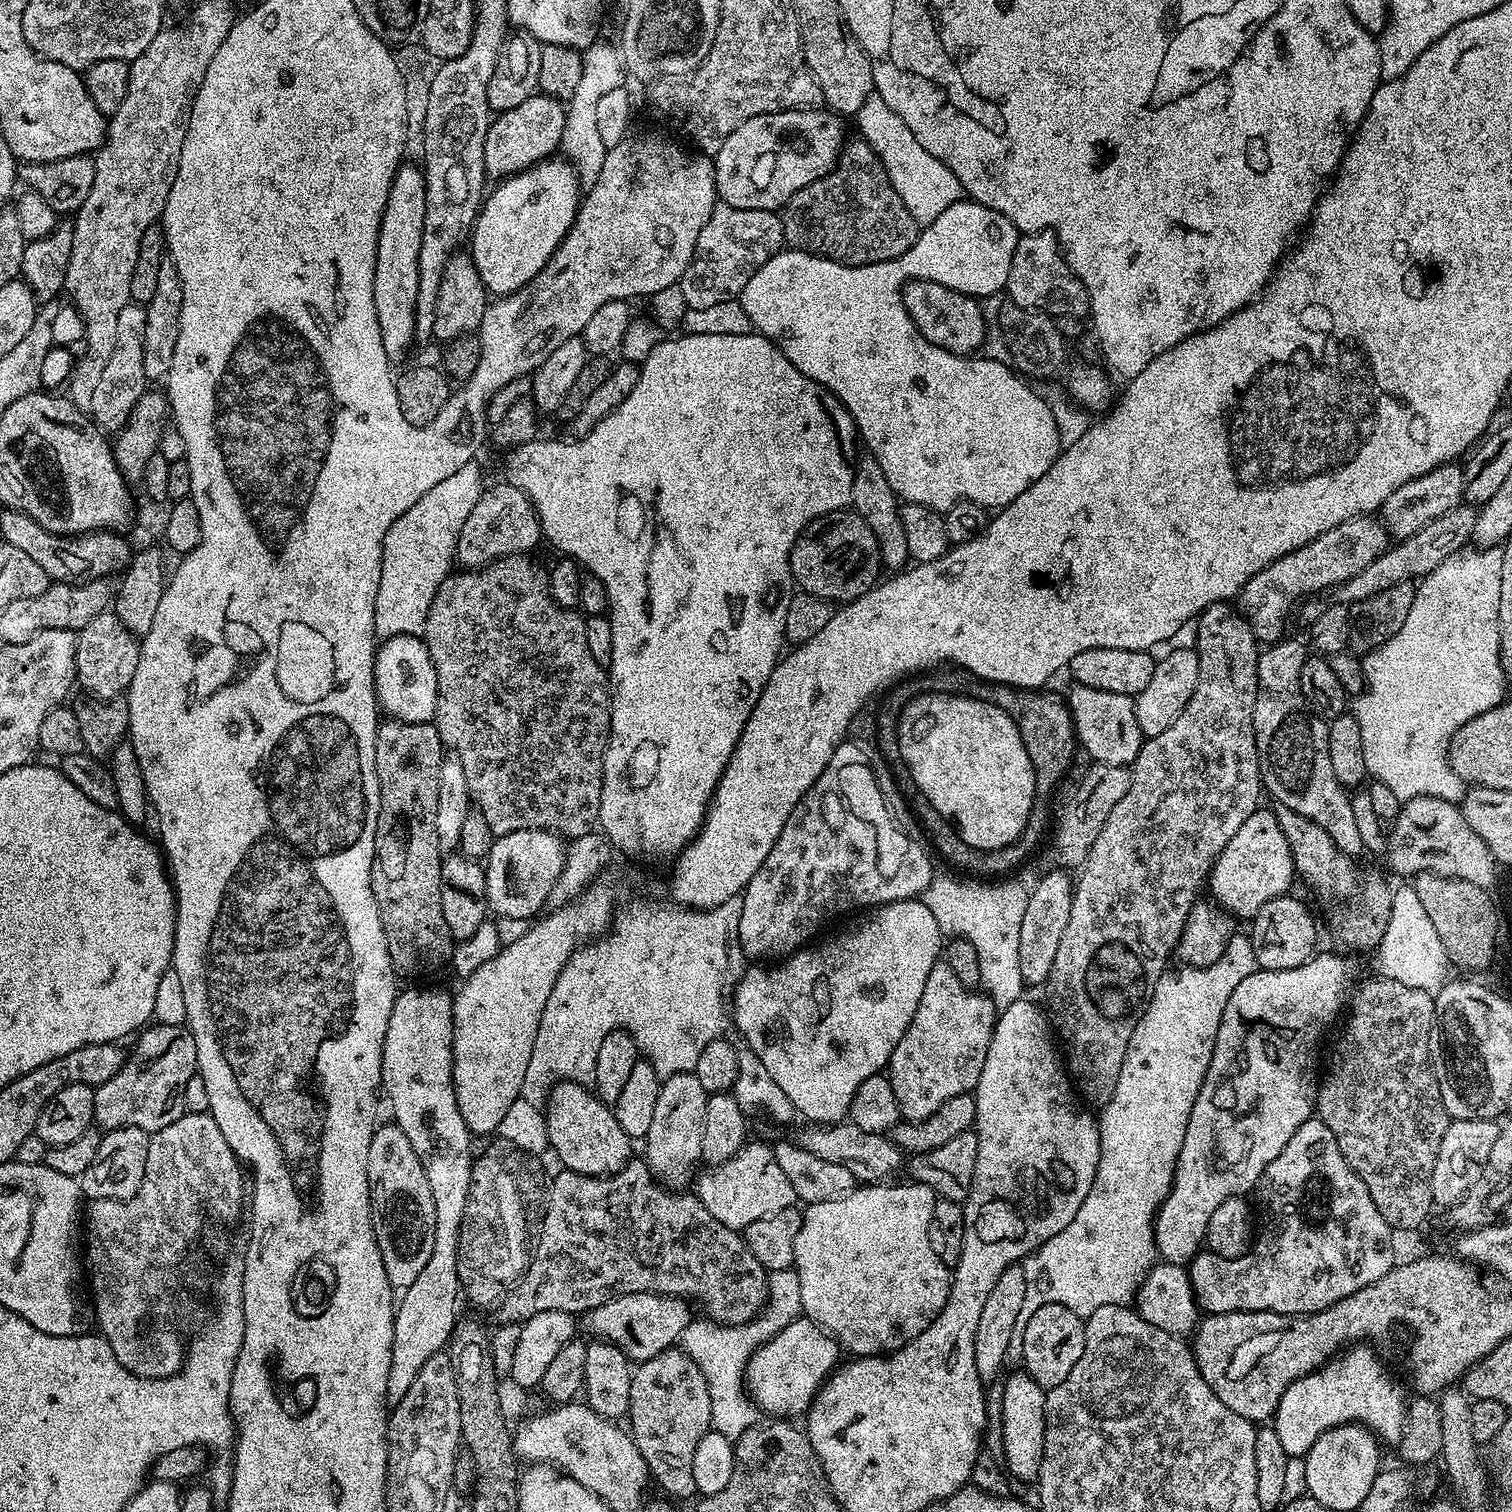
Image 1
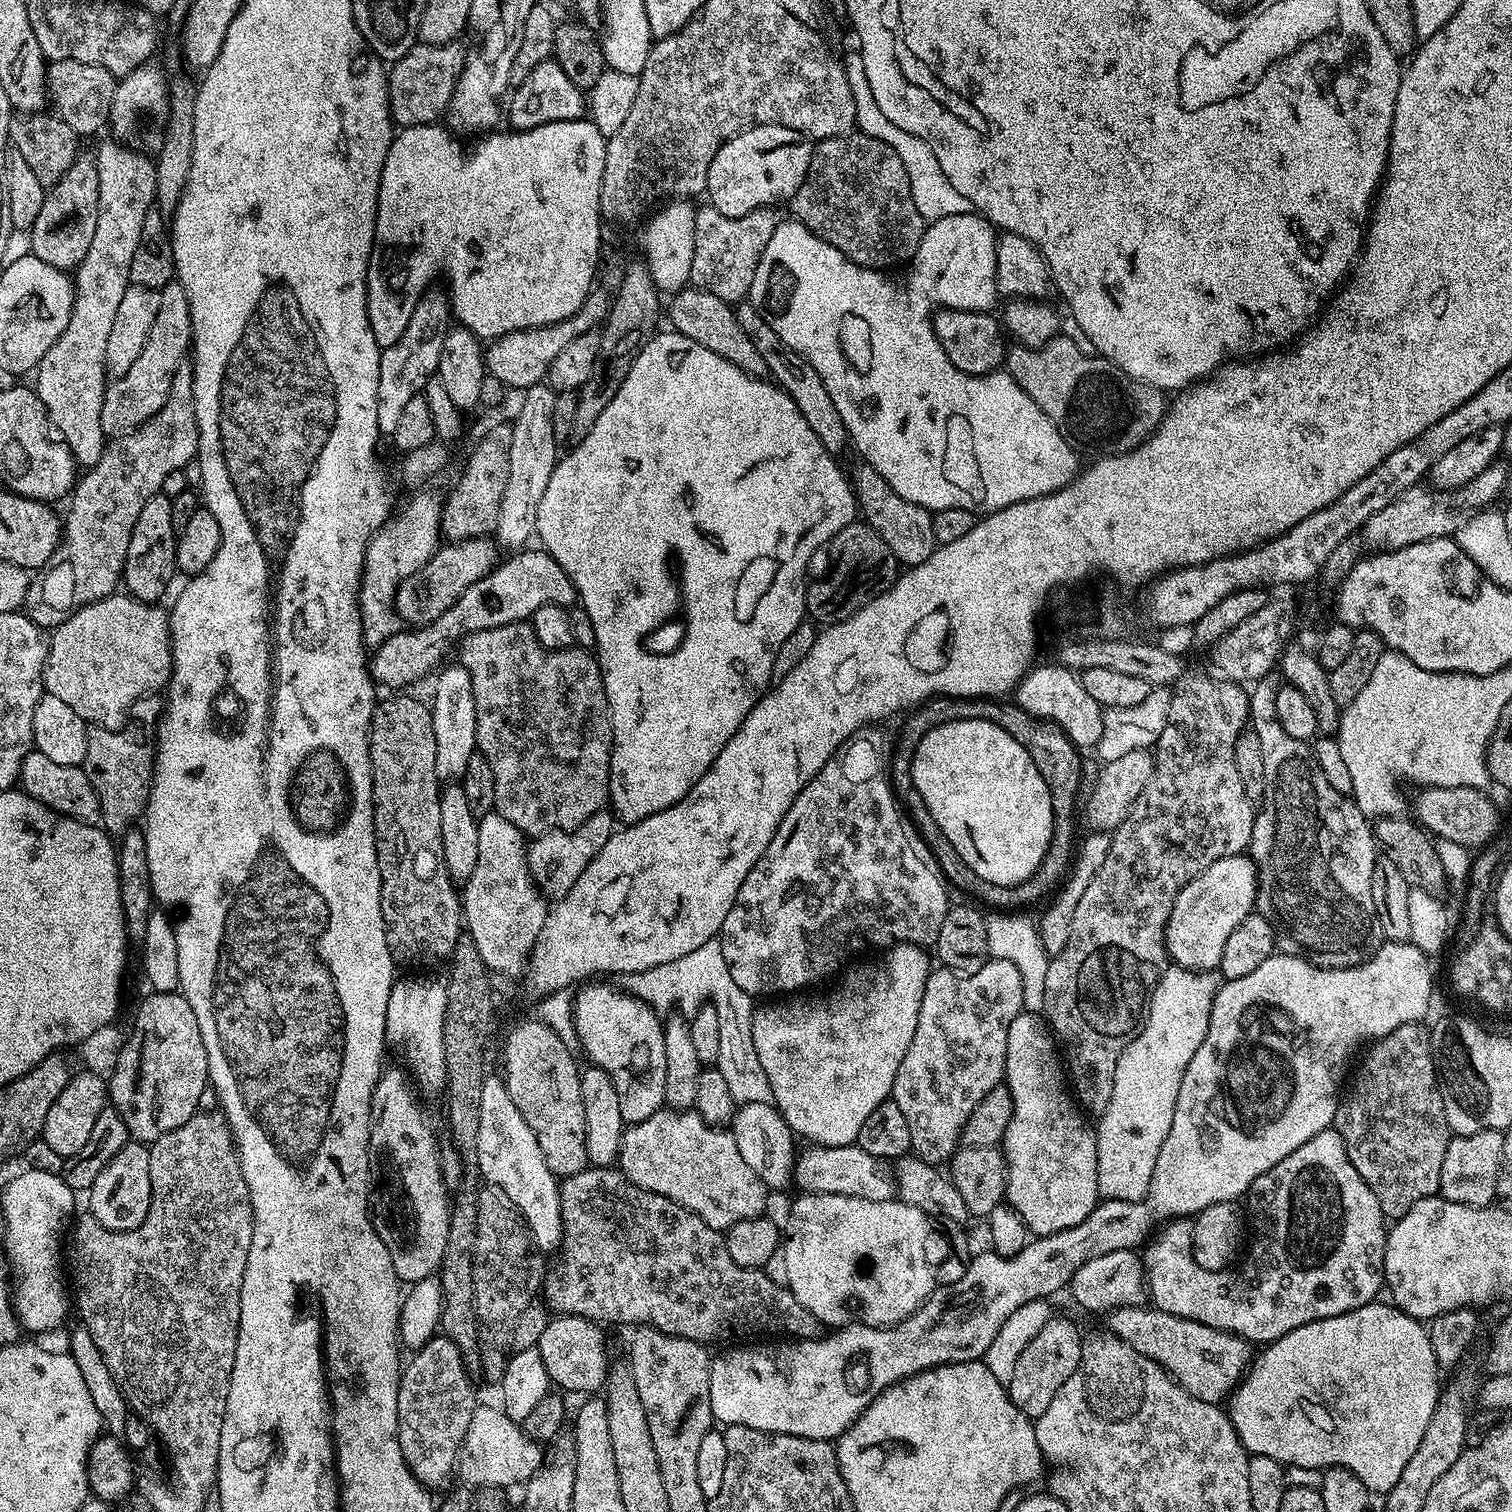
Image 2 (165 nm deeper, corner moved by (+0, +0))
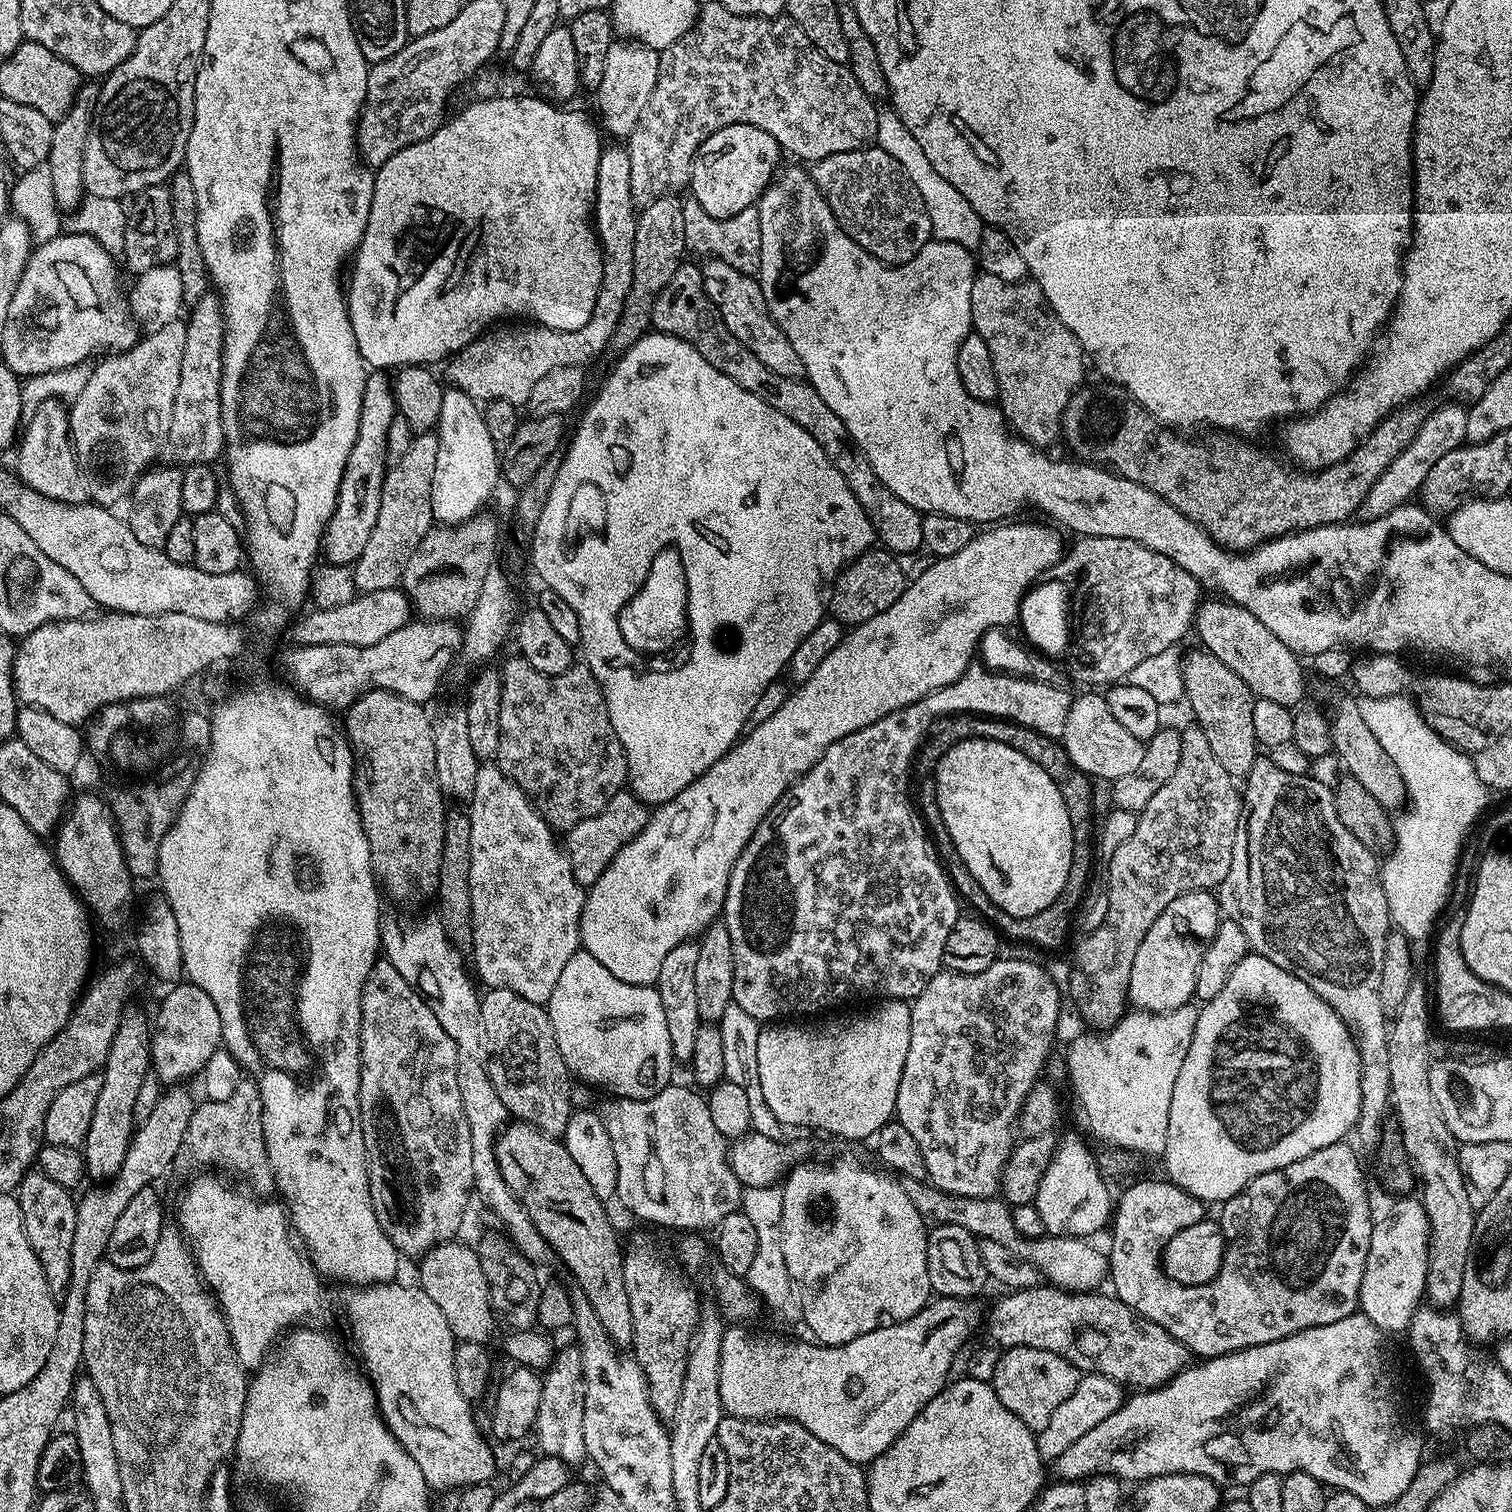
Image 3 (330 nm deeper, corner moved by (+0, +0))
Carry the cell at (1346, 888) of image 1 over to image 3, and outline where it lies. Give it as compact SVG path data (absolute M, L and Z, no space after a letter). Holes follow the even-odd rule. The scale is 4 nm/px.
M1197 650L1183 657L1184 696L1192 703L1195 723L1206 734L1214 758L1222 762L1226 774L1234 778L1246 778L1258 758L1258 745L1254 734L1254 706L1257 697L1252 695L1250 686L1209 652Z

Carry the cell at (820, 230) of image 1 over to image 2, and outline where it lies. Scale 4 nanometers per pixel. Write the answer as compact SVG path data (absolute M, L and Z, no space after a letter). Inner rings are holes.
M853 130L847 136L819 141L814 152L802 186L792 195L791 215L863 268L888 270L884 268L899 260L911 261L924 237L926 222L914 206L910 178L894 146Z

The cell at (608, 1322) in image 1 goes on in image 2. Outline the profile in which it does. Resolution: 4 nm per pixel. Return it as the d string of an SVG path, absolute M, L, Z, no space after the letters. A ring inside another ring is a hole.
M557 1315L549 1319L537 1348L542 1354L549 1381L555 1387L558 1385L561 1391L568 1390L582 1394L581 1396L590 1396L603 1389L610 1367L610 1359L608 1360L606 1356L606 1336L603 1331L605 1332L605 1329L595 1321L578 1316Z

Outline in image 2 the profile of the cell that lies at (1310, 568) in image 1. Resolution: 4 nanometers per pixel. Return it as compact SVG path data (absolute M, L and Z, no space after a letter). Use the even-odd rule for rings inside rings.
M1493 462L1486 470L1482 470L1482 474L1478 474L1478 478L1466 482L1464 488L1437 490L1431 486L1417 486L1406 490L1406 494L1398 494L1390 506L1378 510L1374 518L1364 523L1362 535L1365 545L1372 550L1391 550L1437 540L1443 536L1455 537L1459 528L1470 522L1470 518L1493 505L1490 503L1499 496L1507 480L1507 470L1500 462Z

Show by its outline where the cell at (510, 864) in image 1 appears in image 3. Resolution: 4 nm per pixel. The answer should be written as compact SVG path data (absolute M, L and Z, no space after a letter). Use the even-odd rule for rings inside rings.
M621 790L614 794L614 798L610 798L610 802L601 812L594 814L594 818L586 818L569 830L566 833L566 851L578 883L591 886L598 882L598 878L610 866L614 854L618 854L618 850L626 846L626 842L633 840L644 829L649 815L649 805L643 804L631 791Z

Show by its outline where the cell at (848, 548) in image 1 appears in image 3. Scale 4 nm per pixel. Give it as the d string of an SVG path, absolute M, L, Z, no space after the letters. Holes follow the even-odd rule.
M876 546L863 552L857 560L845 564L834 581L836 589L833 590L832 597L829 595L826 600L831 619L844 626L855 626L894 606L894 602L902 598L906 587L904 568L899 563L903 564L893 553Z

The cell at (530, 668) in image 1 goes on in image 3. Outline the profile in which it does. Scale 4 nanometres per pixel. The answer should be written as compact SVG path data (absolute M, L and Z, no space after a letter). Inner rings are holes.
M523 658L508 660L499 669L501 678L501 746L495 756L513 782L518 785L539 812L540 817L557 833L566 834L578 822L594 818L618 794L628 779L628 763L622 742L614 734L610 714L598 678L583 662L573 663L562 674L547 676Z

